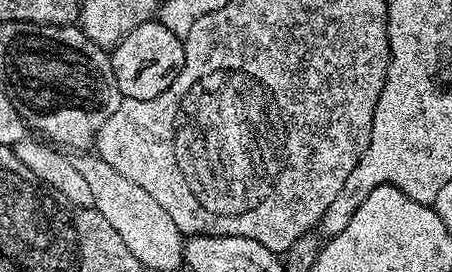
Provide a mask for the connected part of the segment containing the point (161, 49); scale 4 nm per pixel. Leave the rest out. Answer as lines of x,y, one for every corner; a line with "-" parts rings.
158,20
133,28
133,32
126,34
109,54
120,95
133,100
153,100
161,96
161,92
165,92
165,88
177,80
185,64
183,43
184,39
173,35

